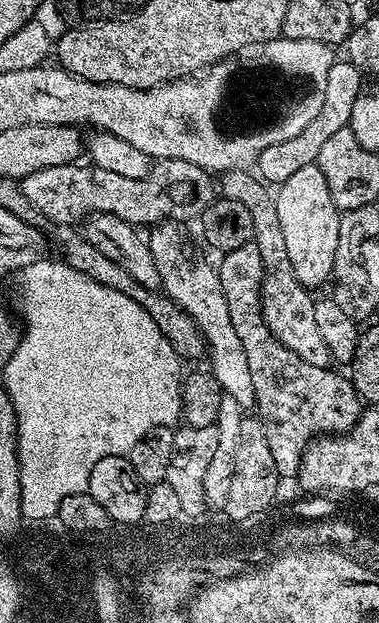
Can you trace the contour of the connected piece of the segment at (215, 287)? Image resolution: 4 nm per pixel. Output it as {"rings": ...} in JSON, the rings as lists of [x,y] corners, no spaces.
{"rings":[[[170,221],[157,224],[149,230],[151,233],[146,237],[160,275],[161,288],[179,308],[196,321],[202,336],[205,337],[208,360],[210,359],[209,370],[211,375],[216,377],[223,392],[234,397],[244,409],[253,408],[255,390],[252,386],[252,375],[248,370],[248,359],[240,337],[229,319],[228,301],[224,298],[218,272],[211,264],[202,265],[186,253],[183,248],[184,239],[177,227],[177,224]]]}

